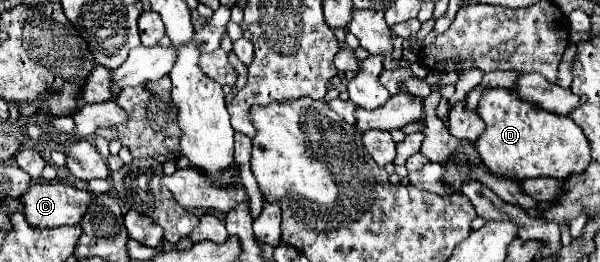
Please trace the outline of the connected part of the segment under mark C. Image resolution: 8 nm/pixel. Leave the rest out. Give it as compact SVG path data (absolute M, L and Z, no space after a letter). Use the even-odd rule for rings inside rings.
M35 183L25 191L25 195L19 197L23 209L21 215L25 221L33 227L61 227L61 225L79 225L81 215L89 207L91 193L79 191L77 187L63 185L63 183Z

